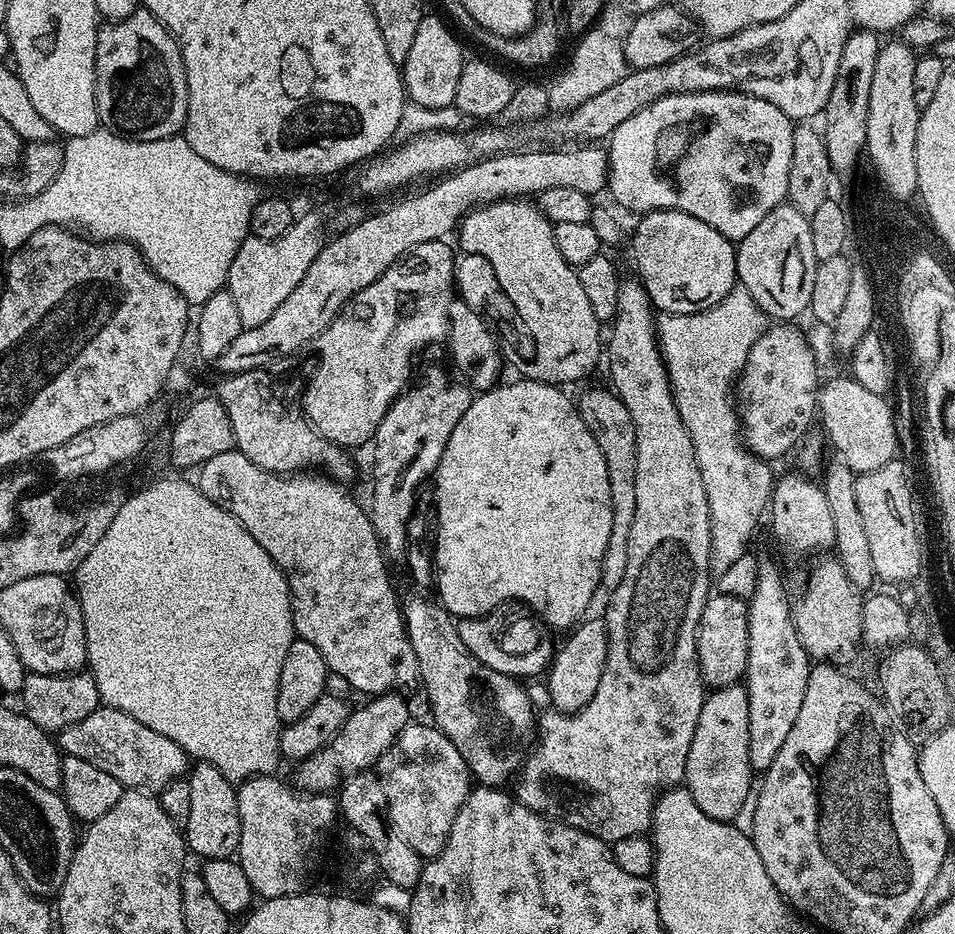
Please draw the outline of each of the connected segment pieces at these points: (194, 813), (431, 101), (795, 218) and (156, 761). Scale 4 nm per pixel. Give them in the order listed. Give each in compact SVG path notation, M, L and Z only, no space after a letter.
M213 764L191 765L186 779L190 786L190 818L183 824L182 835L187 851L205 860L226 860L236 856L238 838L242 838L242 822L238 810L238 788Z
M426 14L422 22L418 22L418 31L410 46L410 54L406 54L406 62L402 65L404 90L411 103L431 108L455 105L458 78L462 74L466 53L456 41L457 33L449 28L432 14Z
M790 203L779 204L744 240L736 250L736 279L764 311L765 317L776 322L792 322L809 311L810 294L814 290L817 258L810 239L808 217Z
M99 707L90 718L82 718L74 726L59 733L58 745L64 756L82 758L82 762L90 762L90 766L98 766L98 770L106 770L128 790L159 790L181 779L189 771L190 757L166 734L158 734L158 730L150 730L150 726L142 726L138 718L130 718L130 714L122 714L122 710Z

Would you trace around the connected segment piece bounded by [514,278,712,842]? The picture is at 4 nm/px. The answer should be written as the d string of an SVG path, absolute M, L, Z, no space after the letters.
M639 279L621 283L618 290L618 310L616 316L610 321L612 333L606 336L606 364L608 360L608 376L612 379L611 391L630 410L630 422L634 422L634 438L636 439L636 477L634 478L634 523L630 526L630 562L626 562L626 575L616 588L611 589L608 600L608 653L602 670L602 682L598 682L598 694L590 698L590 702L578 712L557 712L547 710L538 716L538 739L534 747L527 753L526 759L515 777L514 795L521 804L530 810L541 812L551 820L560 820L564 824L574 826L583 832L594 834L600 840L621 840L631 836L645 835L652 827L652 811L656 805L656 798L664 791L679 785L684 778L686 758L690 754L690 742L694 742L694 726L698 726L698 714L702 714L702 706L706 695L706 685L700 667L698 666L698 650L696 649L696 635L702 618L702 610L706 606L710 589L708 589L708 576L710 577L710 510L706 498L706 486L702 486L702 470L698 470L698 458L694 450L694 442L690 442L690 434L678 414L678 406L674 402L672 383L664 365L664 356L660 352L660 342L656 338L656 316L652 307L652 299L644 289Z

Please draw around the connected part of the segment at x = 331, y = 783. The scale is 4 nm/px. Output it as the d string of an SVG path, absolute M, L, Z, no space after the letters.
M396 690L382 692L379 696L371 697L365 708L360 708L357 712L355 709L330 743L295 765L295 787L308 794L328 794L339 789L340 785L354 774L367 772L373 766L379 765L382 753L410 722L408 704L400 696L403 695Z

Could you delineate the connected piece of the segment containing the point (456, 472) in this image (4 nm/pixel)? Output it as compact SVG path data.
M521 378L513 384L497 383L496 387L481 391L479 395L473 399L471 406L466 410L466 414L462 414L462 418L458 418L458 426L454 426L454 434L450 434L450 442L446 442L446 450L442 450L442 458L438 462L434 473L434 485L436 484L436 496L434 495L434 503L436 506L436 523L434 532L434 563L436 565L436 575L434 577L435 591L440 591L438 595L439 603L444 605L444 609L451 614L453 618L463 618L465 616L487 616L489 612L499 609L503 600L521 600L524 604L529 604L546 623L552 628L571 629L573 626L585 619L588 607L592 604L592 599L596 596L596 588L601 587L600 571L602 570L602 554L606 554L606 542L610 542L610 526L614 522L614 510L610 502L610 474L606 474L606 458L602 454L602 450L598 446L598 442L594 442L594 434L590 434L590 430L586 426L586 422L582 422L580 417L580 409L567 396L563 387L555 384L543 384L541 380L530 380Z

